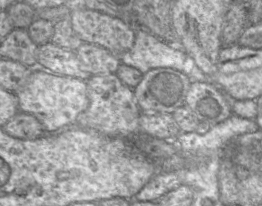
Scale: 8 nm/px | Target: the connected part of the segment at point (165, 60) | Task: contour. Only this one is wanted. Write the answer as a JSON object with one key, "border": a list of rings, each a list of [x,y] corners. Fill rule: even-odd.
{"border":[[[136,28],[133,46],[120,56],[123,64],[138,69],[142,74],[151,69],[169,67],[184,72],[187,53],[178,45],[168,45],[147,29]]]}

